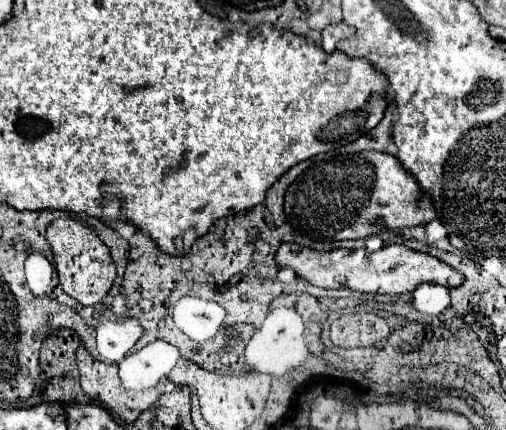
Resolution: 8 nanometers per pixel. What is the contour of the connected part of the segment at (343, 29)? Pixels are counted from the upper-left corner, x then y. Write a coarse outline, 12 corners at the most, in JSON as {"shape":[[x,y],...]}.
{"shape":[[345,22],[323,30],[321,48],[331,54],[343,38],[353,38],[353,26]]}

